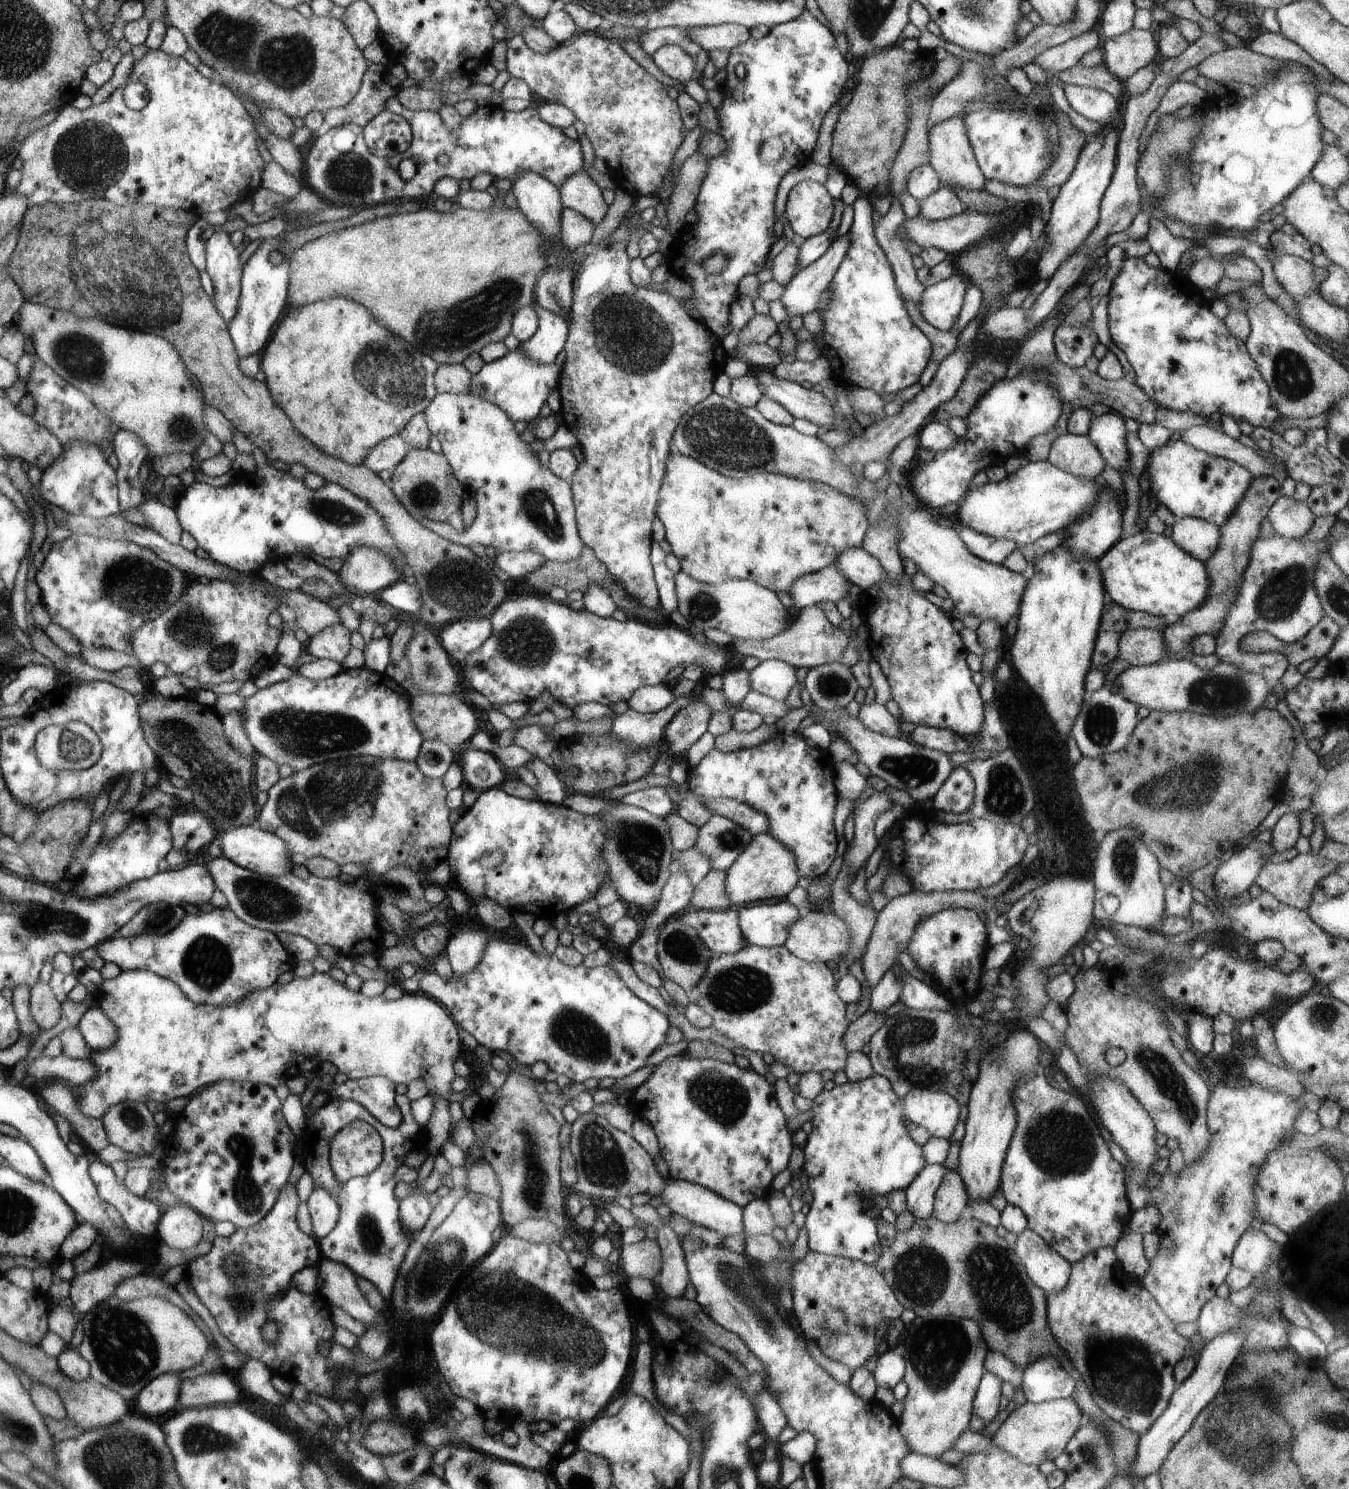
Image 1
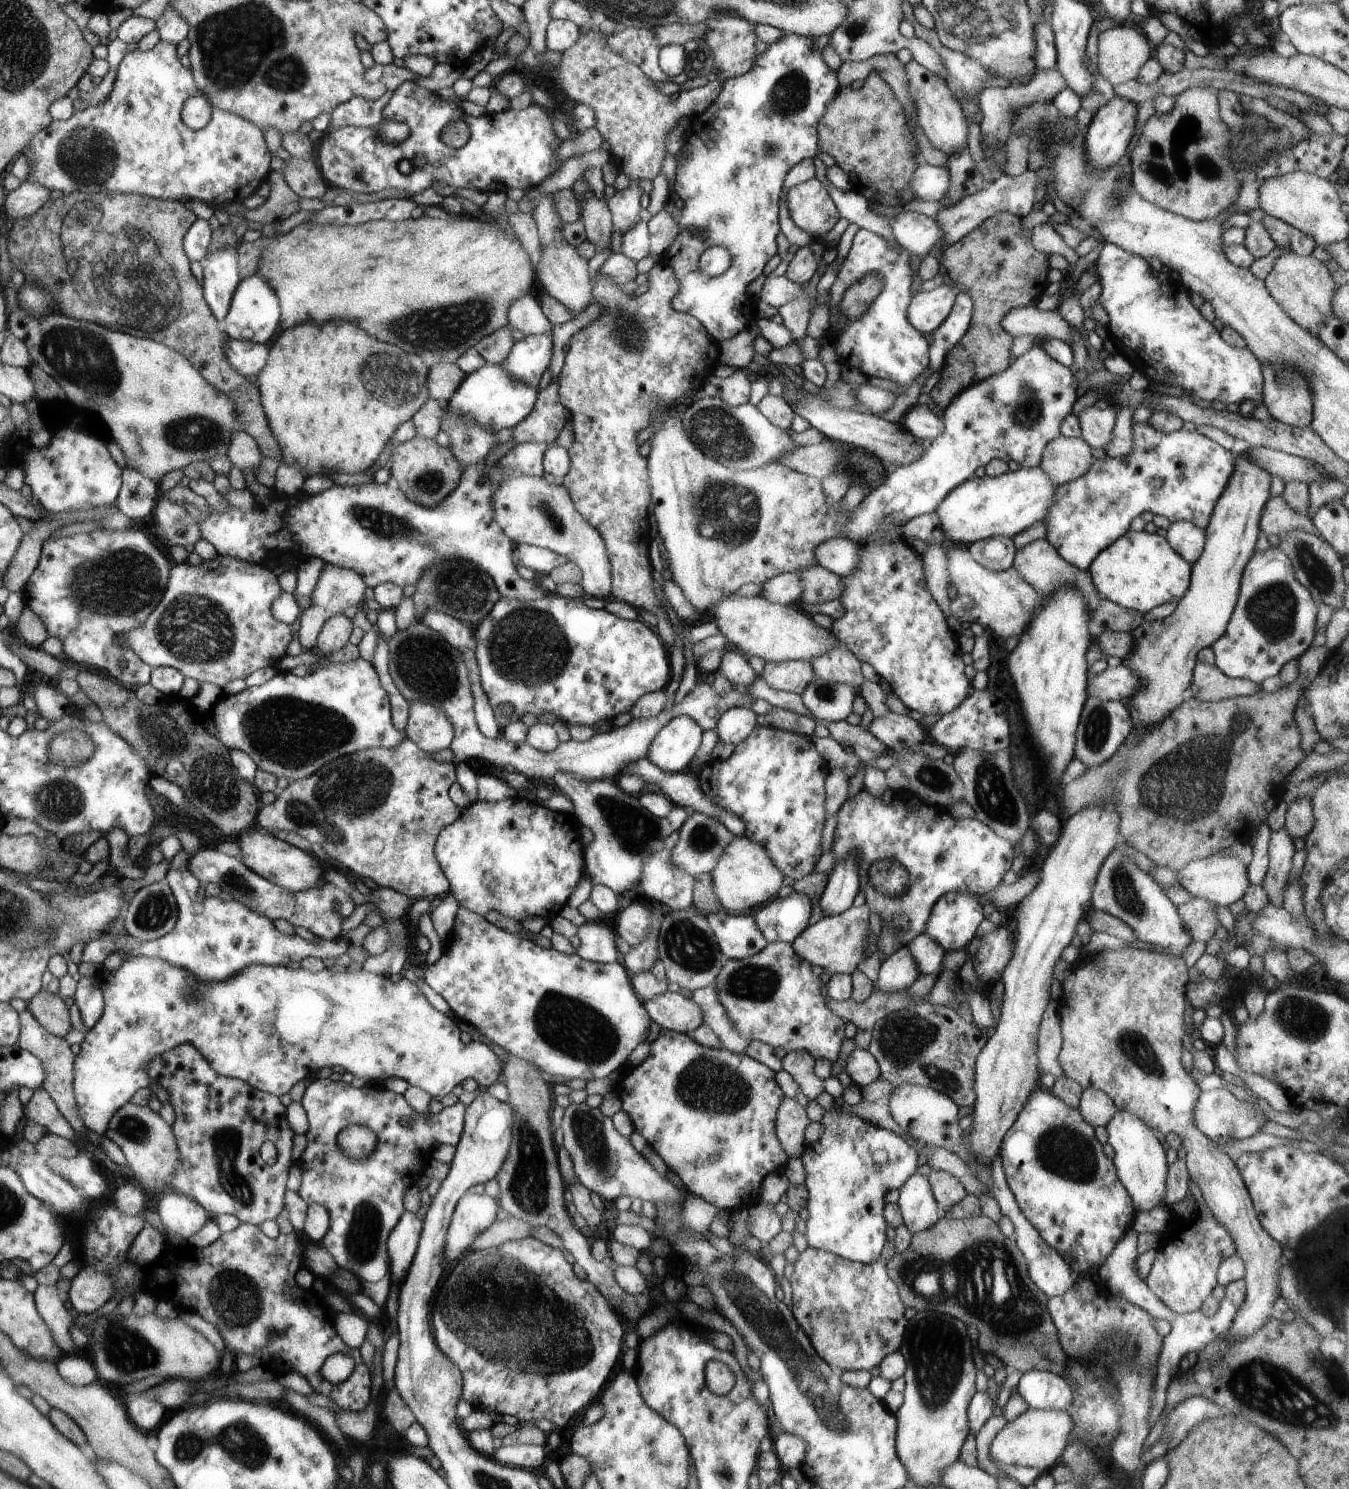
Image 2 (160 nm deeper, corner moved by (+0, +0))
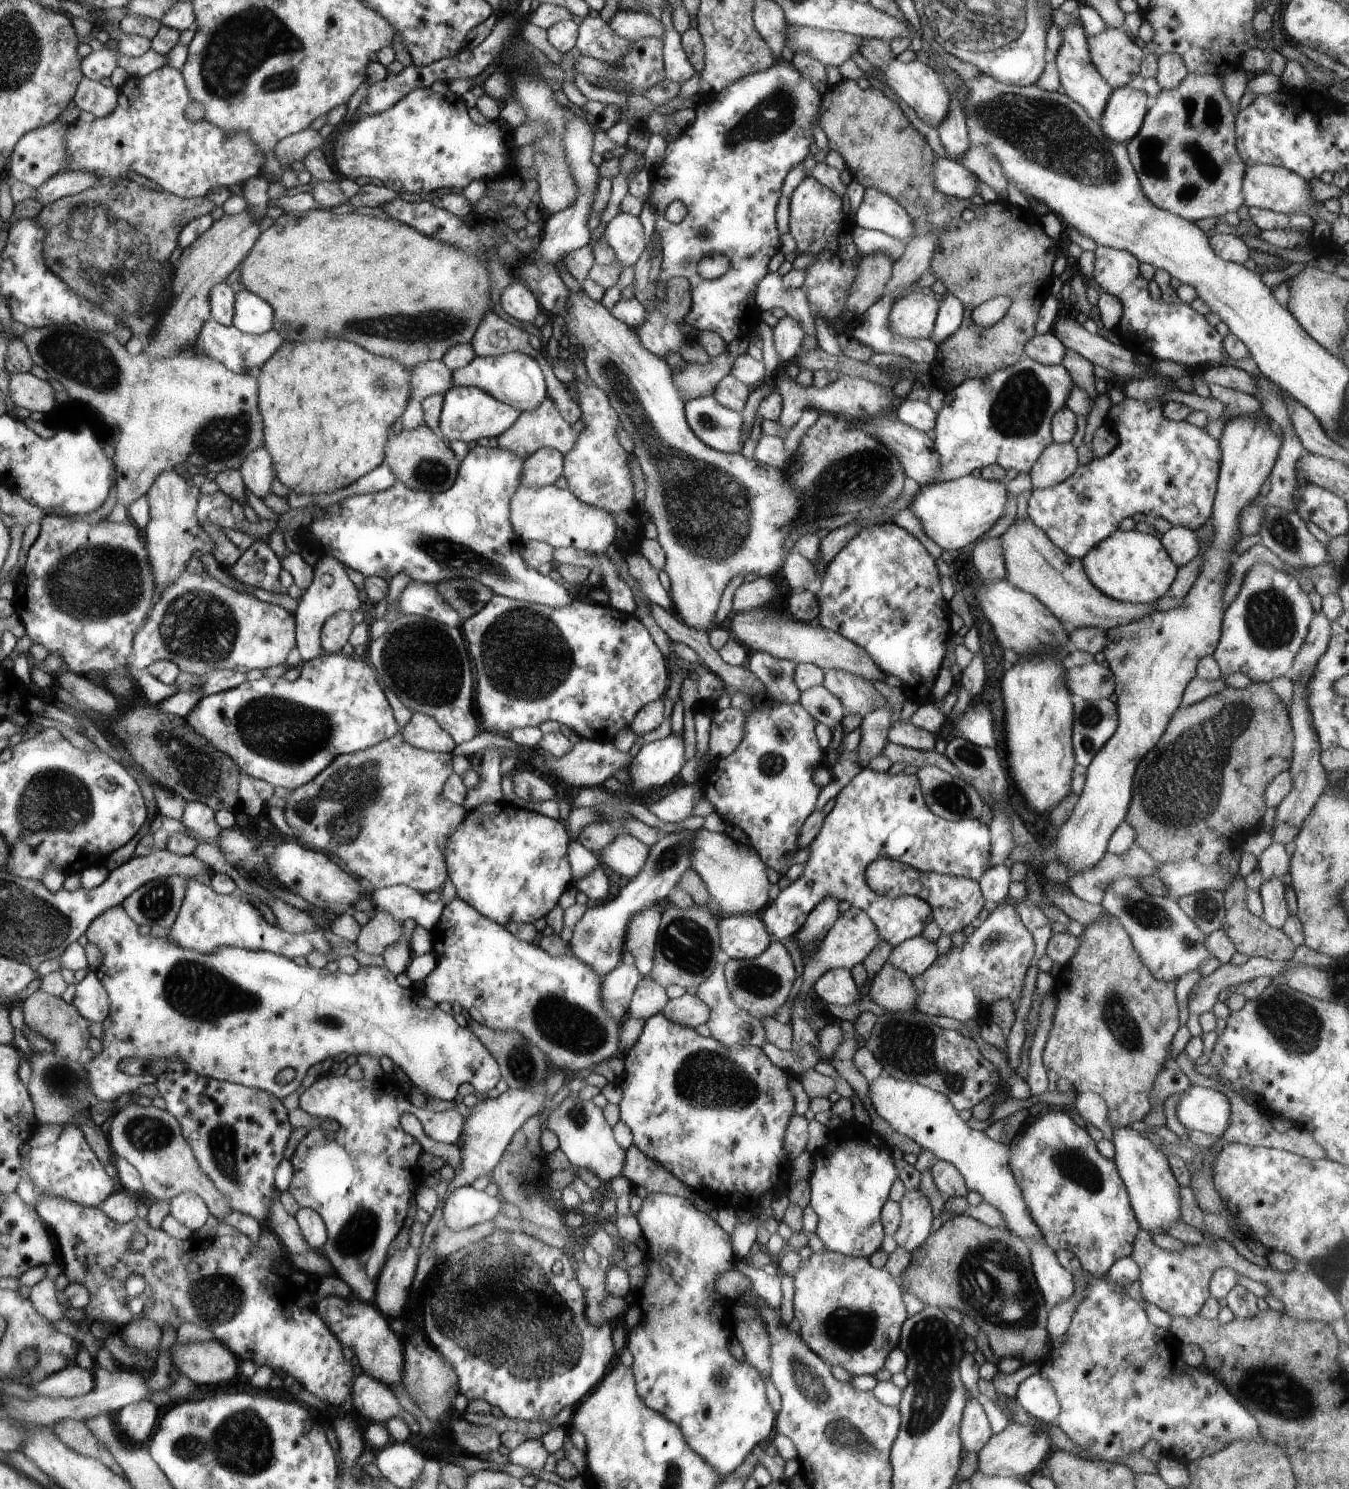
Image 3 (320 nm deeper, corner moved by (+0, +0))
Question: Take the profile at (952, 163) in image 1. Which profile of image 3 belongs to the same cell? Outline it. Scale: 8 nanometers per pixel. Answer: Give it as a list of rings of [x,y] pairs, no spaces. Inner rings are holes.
[[[894,59],[888,66],[879,68],[879,72],[882,72],[883,82],[886,82],[888,87],[916,112],[916,116],[924,124],[938,128],[938,124],[948,116],[950,92],[946,90],[946,86],[942,84],[942,80],[938,78],[932,67],[918,60],[904,64]]]

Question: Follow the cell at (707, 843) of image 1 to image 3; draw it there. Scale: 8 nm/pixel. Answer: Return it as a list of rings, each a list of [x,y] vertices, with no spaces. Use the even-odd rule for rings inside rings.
[[[696,831],[663,834],[661,839],[650,847],[650,856],[642,872],[632,880],[624,881],[617,896],[602,904],[589,904],[584,916],[574,926],[574,936],[570,940],[570,950],[576,958],[592,966],[598,974],[607,976],[617,969],[624,948],[624,934],[628,934],[629,922],[640,910],[652,907],[654,902],[667,898],[684,874],[693,868],[694,838]]]

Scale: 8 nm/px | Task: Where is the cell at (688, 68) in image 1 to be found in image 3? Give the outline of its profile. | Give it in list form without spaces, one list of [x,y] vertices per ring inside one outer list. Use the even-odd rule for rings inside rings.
[[[668,7],[663,8],[659,19],[664,28],[664,36],[661,40],[665,43],[666,79],[678,82],[684,87],[685,83],[696,75],[696,70],[682,49],[681,34],[674,29],[672,11]]]

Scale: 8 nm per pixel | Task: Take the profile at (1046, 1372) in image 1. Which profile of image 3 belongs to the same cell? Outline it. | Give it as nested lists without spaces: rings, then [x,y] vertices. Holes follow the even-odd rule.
[[[1038,1372],[1028,1376],[1028,1378],[1018,1386],[1013,1398],[1022,1406],[1028,1419],[1037,1419],[1042,1424],[1056,1423],[1055,1419],[1061,1410],[1058,1394],[1056,1394],[1056,1390],[1054,1390],[1054,1384],[1047,1382],[1046,1378],[1043,1378]]]

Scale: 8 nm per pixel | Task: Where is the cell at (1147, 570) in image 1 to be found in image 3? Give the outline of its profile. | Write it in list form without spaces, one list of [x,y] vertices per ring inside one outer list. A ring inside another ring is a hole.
[[[1136,529],[1130,532],[1116,530],[1098,542],[1081,562],[1095,588],[1109,598],[1130,604],[1150,604],[1168,596],[1178,574],[1178,566],[1162,546],[1160,538]]]

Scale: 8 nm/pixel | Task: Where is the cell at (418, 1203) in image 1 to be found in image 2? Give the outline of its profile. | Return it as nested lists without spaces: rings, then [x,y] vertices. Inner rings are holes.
[[[417,1213],[402,1214],[401,1221],[389,1236],[389,1252],[393,1260],[393,1283],[402,1284],[414,1261],[424,1218]]]

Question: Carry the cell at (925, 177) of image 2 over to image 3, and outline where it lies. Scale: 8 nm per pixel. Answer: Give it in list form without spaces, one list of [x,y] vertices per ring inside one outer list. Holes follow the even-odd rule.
[[[942,158],[932,170],[932,184],[938,192],[968,200],[978,195],[977,177],[953,160]]]

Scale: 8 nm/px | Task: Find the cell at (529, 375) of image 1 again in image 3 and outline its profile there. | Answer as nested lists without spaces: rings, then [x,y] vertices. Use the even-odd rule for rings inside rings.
[[[454,386],[444,395],[438,431],[452,441],[476,443],[480,438],[498,438],[521,418],[522,412],[508,403],[500,402],[488,391],[476,386]]]

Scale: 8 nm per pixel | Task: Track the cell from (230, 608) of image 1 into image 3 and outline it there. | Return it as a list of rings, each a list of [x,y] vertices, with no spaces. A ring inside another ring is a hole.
[[[185,569],[174,582],[170,582],[162,590],[145,624],[138,630],[130,664],[135,673],[146,670],[158,660],[172,662],[180,671],[198,676],[226,669],[240,671],[241,674],[250,672],[252,668],[264,671],[266,668],[284,664],[288,652],[297,646],[294,644],[295,617],[280,606],[262,602],[247,592],[237,592],[229,588],[205,571],[193,574]]]

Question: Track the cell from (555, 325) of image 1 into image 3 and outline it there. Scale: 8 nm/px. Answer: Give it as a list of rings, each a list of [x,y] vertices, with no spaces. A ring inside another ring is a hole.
[[[510,352],[498,356],[475,356],[475,360],[466,367],[458,368],[452,374],[452,387],[476,386],[492,394],[500,402],[514,406],[522,413],[538,409],[549,397],[544,374],[532,356],[524,352]]]

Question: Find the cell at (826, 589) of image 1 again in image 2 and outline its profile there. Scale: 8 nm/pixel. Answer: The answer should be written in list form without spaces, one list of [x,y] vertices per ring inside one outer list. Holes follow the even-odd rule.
[[[782,573],[765,580],[760,597],[779,605],[798,605],[801,602],[802,583],[794,573]]]

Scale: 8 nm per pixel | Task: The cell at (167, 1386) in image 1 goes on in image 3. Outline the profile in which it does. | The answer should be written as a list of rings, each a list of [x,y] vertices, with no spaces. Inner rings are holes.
[[[150,1401],[130,1404],[116,1414],[116,1422],[120,1434],[128,1436],[132,1442],[149,1441],[158,1424],[156,1404]]]

